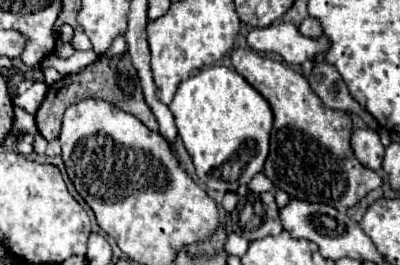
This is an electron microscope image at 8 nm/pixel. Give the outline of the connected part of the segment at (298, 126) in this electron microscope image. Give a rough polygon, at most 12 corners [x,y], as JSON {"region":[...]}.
{"region":[[235,50],[271,104],[263,172],[291,198],[347,210],[383,184],[303,74]]}

